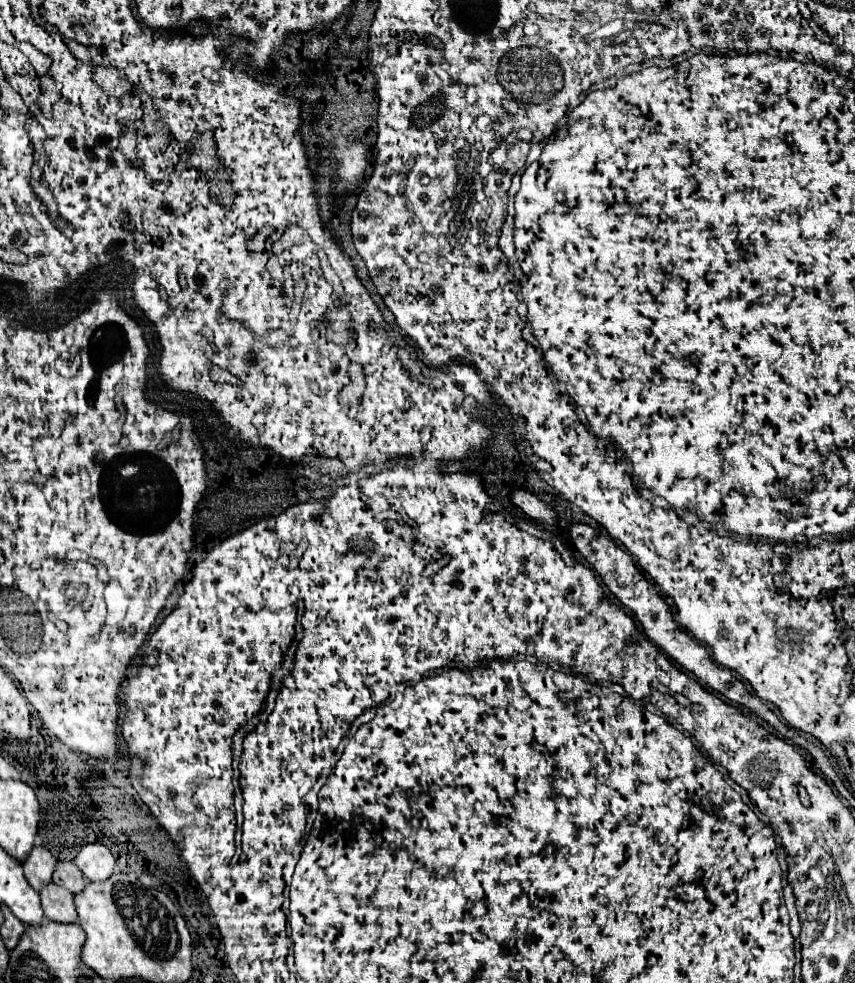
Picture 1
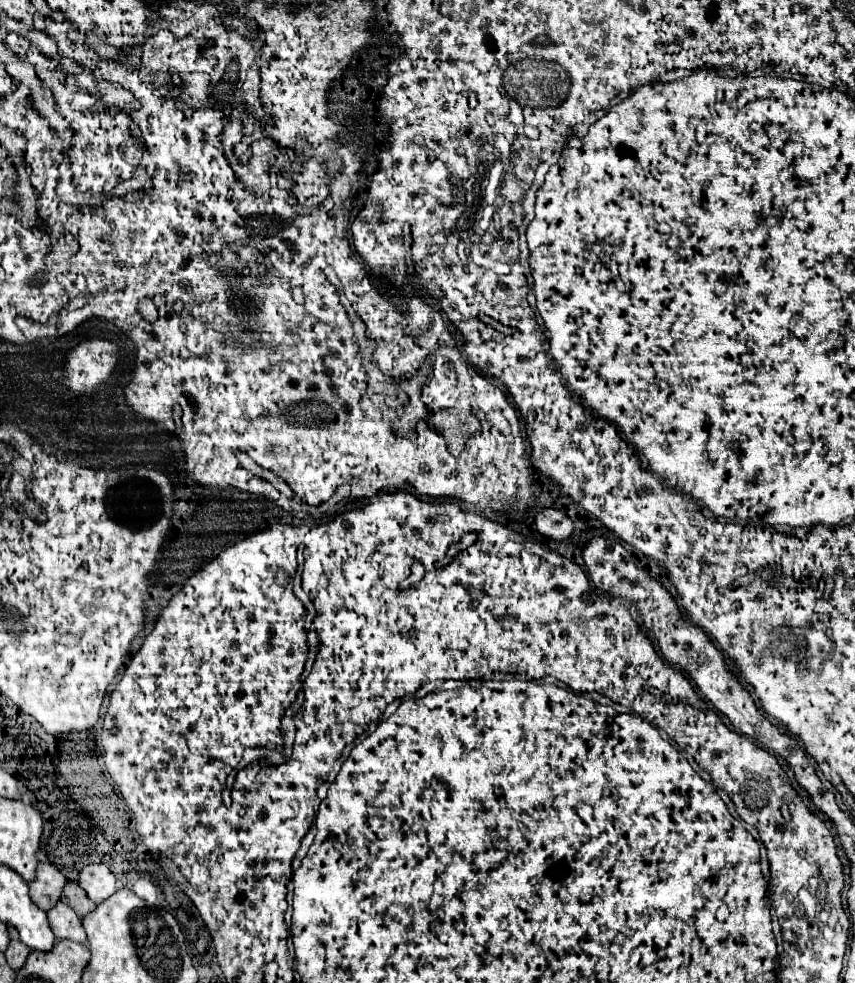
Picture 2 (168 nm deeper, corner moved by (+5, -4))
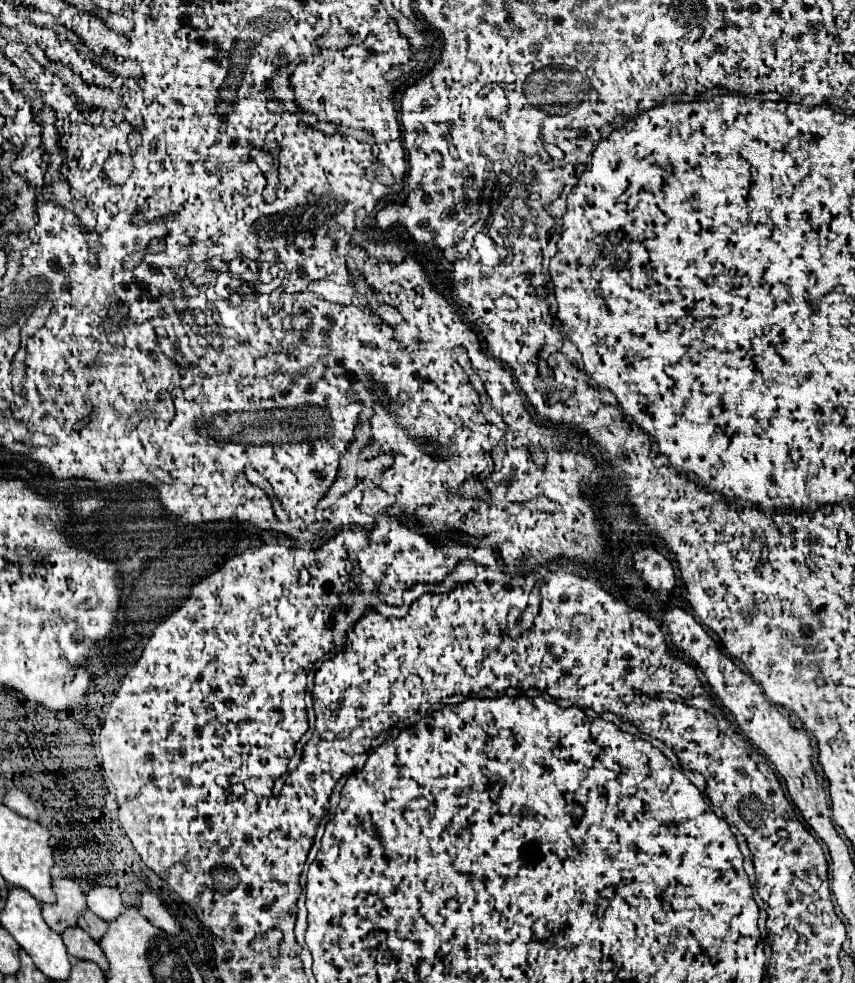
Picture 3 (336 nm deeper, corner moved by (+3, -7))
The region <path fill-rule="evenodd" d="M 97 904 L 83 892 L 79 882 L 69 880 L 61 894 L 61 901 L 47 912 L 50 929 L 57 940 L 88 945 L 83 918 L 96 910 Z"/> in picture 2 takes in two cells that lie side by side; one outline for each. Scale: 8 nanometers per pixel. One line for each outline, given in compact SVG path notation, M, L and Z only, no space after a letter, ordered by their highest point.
M69 880L69 883L63 889L61 900L63 904L68 904L81 918L89 916L89 913L93 913L97 906L94 901L91 901L86 896L86 892L83 892L79 882L74 882L73 880Z
M59 901L47 912L50 929L54 932L57 940L72 941L81 945L88 945L88 938L83 926L83 918L78 917L78 914L69 907L68 904L63 904Z

